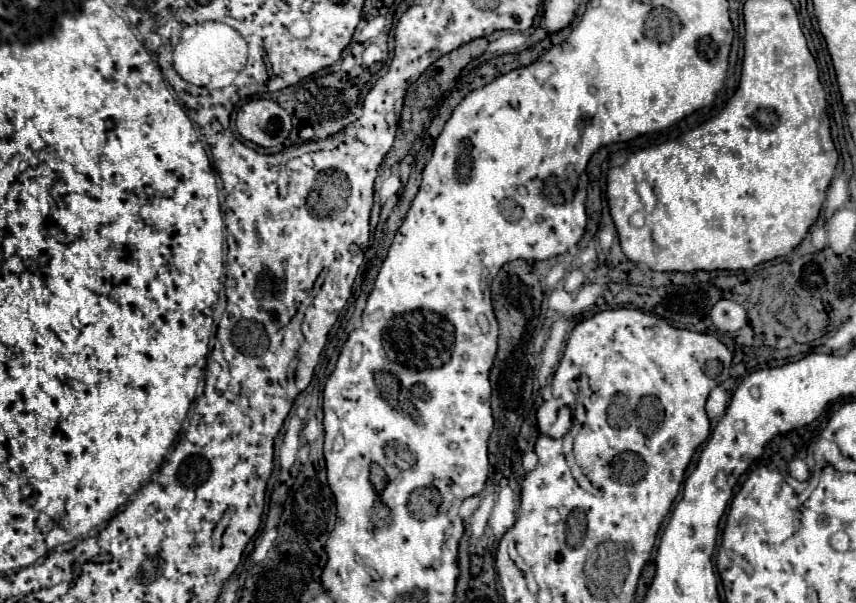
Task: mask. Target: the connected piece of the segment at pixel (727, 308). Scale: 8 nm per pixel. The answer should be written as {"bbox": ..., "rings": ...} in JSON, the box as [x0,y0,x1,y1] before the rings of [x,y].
{"bbox":[710,299,746,331],"rings":[[[720,299],[712,307],[710,317],[712,317],[712,323],[720,331],[738,331],[746,323],[744,307],[738,305],[736,301],[728,301],[728,299]]]}

